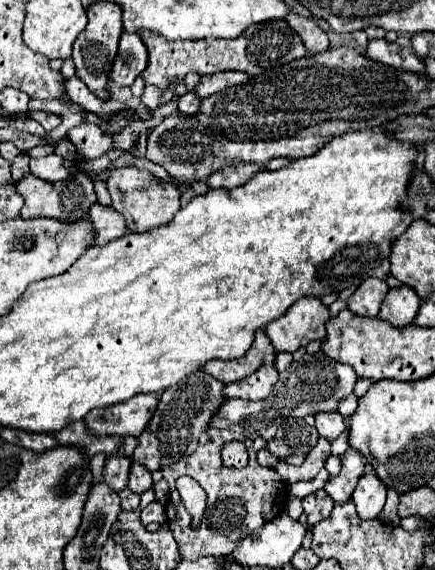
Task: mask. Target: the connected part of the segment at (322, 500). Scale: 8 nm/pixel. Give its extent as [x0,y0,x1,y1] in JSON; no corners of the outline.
[303,489,333,527]

